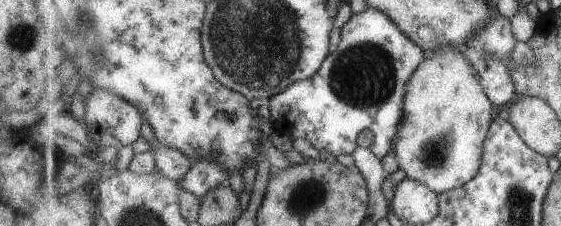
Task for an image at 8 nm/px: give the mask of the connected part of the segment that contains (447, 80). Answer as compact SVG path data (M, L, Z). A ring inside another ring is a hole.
M450 44L450 48L428 52L427 59L410 82L405 119L402 120L395 141L395 152L401 169L408 177L430 186L440 194L468 184L480 174L485 156L485 142L498 112L498 107L482 86L472 60L462 54L460 49L460 46Z

